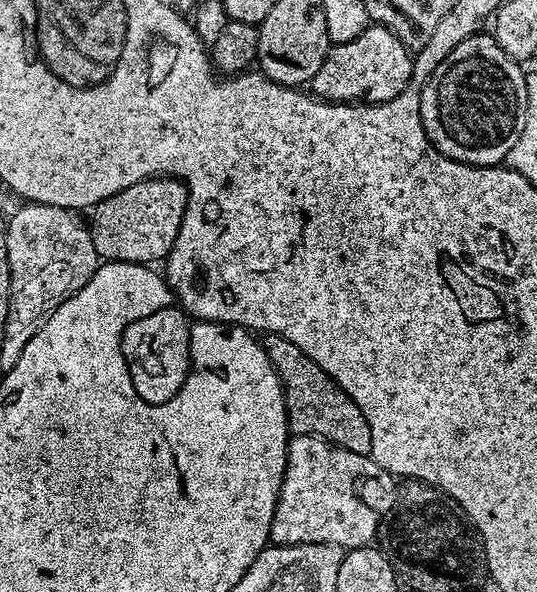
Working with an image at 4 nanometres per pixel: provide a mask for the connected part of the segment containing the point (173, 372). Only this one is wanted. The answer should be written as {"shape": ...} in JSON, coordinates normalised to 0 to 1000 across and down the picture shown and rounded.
{"shape":[[[324,515],[298,520],[236,549],[223,584],[242,627],[244,647],[268,679],[307,684],[339,655],[356,628],[356,574],[352,537]]]}

